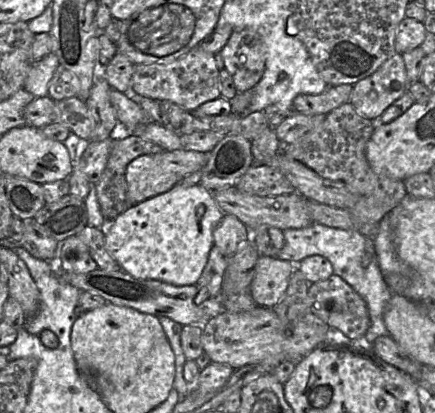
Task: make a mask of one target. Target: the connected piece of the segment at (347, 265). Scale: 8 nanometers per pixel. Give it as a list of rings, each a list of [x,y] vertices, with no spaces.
[[[313,223],[301,229],[286,229],[283,230],[283,235],[285,244],[276,256],[277,258],[297,265],[306,257],[324,256],[331,262],[334,275],[340,276],[366,301],[370,316],[370,327],[365,334],[367,343],[372,345],[376,338],[388,334],[383,315],[394,293],[383,278],[377,258],[372,259],[367,267],[362,266],[366,240],[373,237],[365,237],[357,230],[331,228],[319,223]]]

